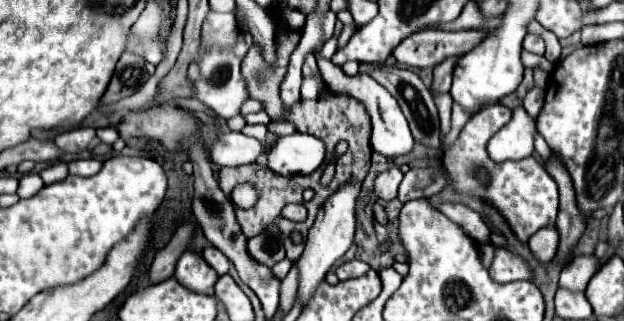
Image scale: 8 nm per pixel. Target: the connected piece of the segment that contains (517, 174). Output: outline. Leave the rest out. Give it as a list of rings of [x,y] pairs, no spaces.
[[[525,157],[519,161],[503,161],[501,167],[497,167],[497,171],[491,171],[491,181],[487,185],[483,185],[481,179],[453,179],[453,187],[455,191],[489,199],[489,203],[503,213],[513,233],[521,241],[527,241],[541,227],[553,225],[559,209],[557,185],[535,157]]]

